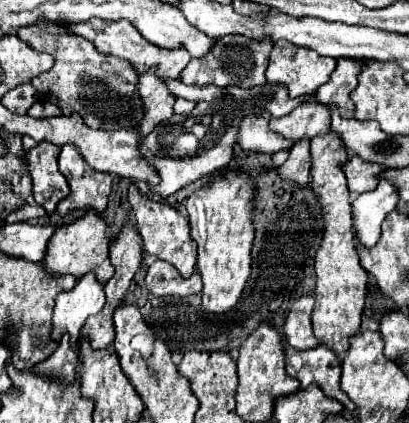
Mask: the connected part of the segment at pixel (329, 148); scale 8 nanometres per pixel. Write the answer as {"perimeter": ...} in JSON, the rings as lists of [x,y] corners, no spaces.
{"perimeter":[[[329,130],[329,134],[321,134],[311,140],[311,158],[311,186],[319,194],[325,210],[325,236],[315,256],[317,286],[315,308],[311,314],[313,334],[323,346],[327,346],[329,350],[341,350],[339,356],[345,356],[349,350],[349,338],[359,332],[367,292],[367,272],[359,262],[355,236],[351,230],[351,202],[347,178],[341,172],[341,164],[349,158],[349,152],[341,142],[341,136],[335,130]]]}

